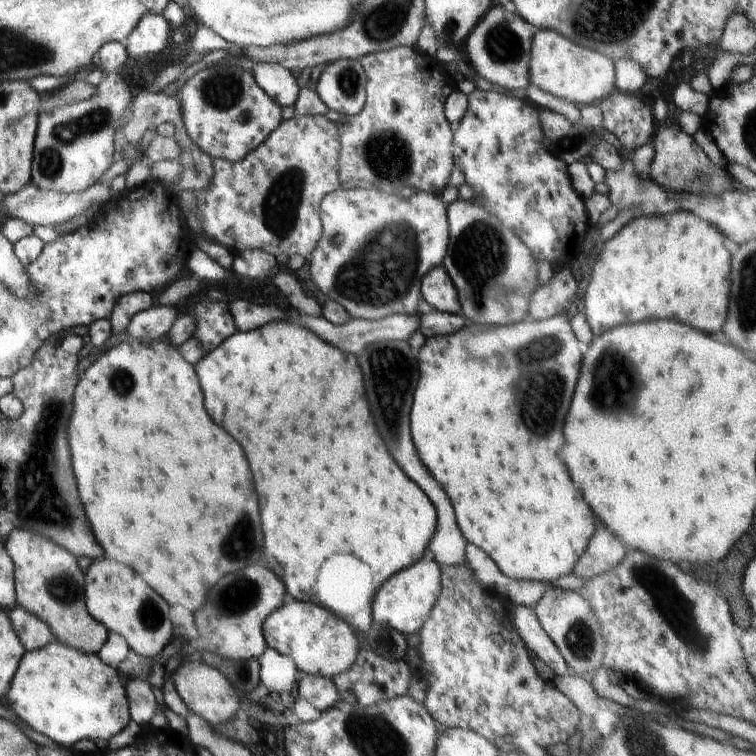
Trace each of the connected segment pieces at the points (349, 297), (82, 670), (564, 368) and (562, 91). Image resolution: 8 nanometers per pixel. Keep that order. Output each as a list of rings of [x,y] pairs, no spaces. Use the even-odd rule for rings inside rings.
[[[340,186],[324,196],[319,205],[322,235],[307,258],[314,284],[330,301],[340,304],[351,319],[378,321],[392,314],[415,314],[420,304],[422,278],[430,270],[442,266],[446,255],[449,240],[446,206],[441,194],[416,191],[406,199],[375,189]]]
[[[56,640],[38,650],[26,651],[15,672],[4,703],[18,720],[33,731],[41,733],[46,741],[59,748],[73,748],[78,740],[101,740],[106,742],[132,723],[129,713],[125,681],[117,669],[104,664],[96,654],[86,654]]]
[[[567,313],[544,321],[530,321],[508,326],[480,325],[468,322],[462,331],[452,336],[431,337],[418,352],[418,366],[420,366],[420,384],[414,394],[414,406],[410,414],[412,436],[418,446],[420,458],[426,468],[432,472],[436,482],[446,490],[452,506],[456,510],[459,530],[467,543],[480,548],[485,556],[489,557],[498,569],[509,578],[515,580],[535,581],[552,585],[559,578],[573,574],[578,560],[585,554],[588,542],[594,534],[594,512],[590,510],[588,502],[580,496],[578,488],[574,486],[566,462],[562,460],[560,452],[564,446],[562,426],[568,414],[568,406],[572,400],[572,392],[576,386],[576,378],[580,375],[580,366],[583,358],[583,347],[572,331]]]
[[[538,29],[535,33],[529,70],[531,88],[538,87],[578,107],[601,102],[615,88],[614,60],[599,51],[575,44],[551,29]]]

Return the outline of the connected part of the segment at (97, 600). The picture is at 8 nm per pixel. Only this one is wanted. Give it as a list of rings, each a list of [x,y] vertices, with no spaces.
[[[106,558],[91,561],[85,574],[85,603],[90,616],[103,624],[110,632],[117,632],[126,640],[129,648],[140,657],[155,657],[170,642],[174,624],[170,620],[170,606],[164,598],[160,598],[151,586],[148,586],[134,570],[122,566],[118,562],[108,562]]]

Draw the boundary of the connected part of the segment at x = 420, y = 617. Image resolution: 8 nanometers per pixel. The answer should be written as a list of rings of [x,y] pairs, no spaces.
[[[422,558],[386,580],[373,600],[372,623],[381,628],[396,630],[404,637],[419,632],[442,591],[439,566],[434,559]]]

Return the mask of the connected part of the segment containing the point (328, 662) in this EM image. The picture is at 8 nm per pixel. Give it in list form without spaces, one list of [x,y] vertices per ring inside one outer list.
[[[290,594],[278,610],[266,617],[262,630],[267,646],[290,658],[302,674],[333,679],[350,670],[358,656],[358,636],[350,624],[323,606],[298,602]]]

